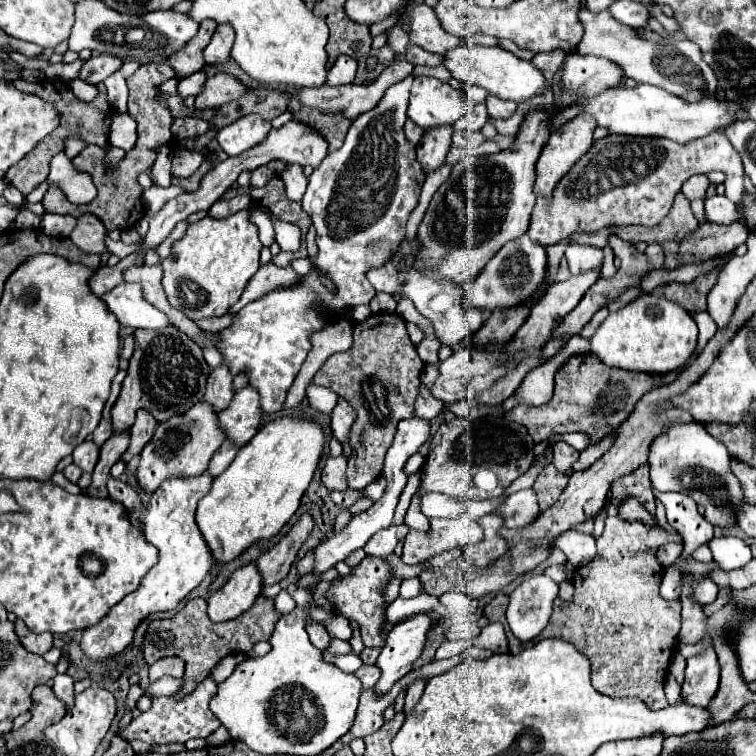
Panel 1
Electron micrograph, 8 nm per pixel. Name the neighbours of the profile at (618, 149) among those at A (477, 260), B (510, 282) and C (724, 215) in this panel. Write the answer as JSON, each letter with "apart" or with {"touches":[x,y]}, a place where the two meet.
{"A":{"touches":[530,215]},"B":{"touches":[534,240]},"C":{"touches":[729,198]}}

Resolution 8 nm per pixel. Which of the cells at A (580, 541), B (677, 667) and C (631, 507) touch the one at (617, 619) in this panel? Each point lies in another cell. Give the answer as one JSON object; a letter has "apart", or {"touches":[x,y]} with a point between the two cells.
{"A":{"touches":[592,558]},"B":{"touches":[671,661]},"C":{"touches":[632,520]}}

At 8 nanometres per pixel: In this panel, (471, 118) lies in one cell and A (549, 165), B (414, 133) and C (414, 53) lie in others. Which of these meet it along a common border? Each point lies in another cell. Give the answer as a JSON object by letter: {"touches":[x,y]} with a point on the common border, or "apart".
{"A":"apart","B":"apart","C":"apart"}

